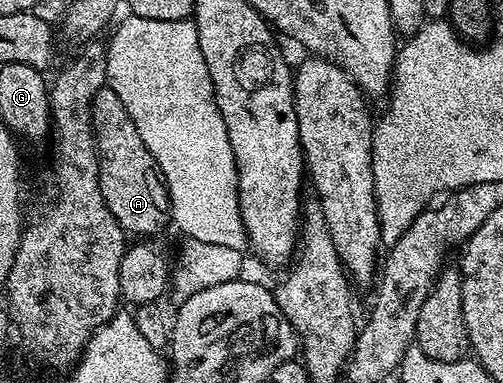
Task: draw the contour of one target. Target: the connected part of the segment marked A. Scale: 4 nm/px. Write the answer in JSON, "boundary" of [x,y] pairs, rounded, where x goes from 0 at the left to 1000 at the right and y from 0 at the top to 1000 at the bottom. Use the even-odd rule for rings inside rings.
{"boundary":[[[217,227],[193,238],[181,264],[181,319],[197,407],[197,465],[201,509],[209,509],[209,535],[225,551],[233,582],[241,582],[247,608],[316,608],[340,577],[340,525],[332,514],[332,488],[316,428],[304,415],[296,384],[280,366],[272,321],[256,311],[249,269]]]}

